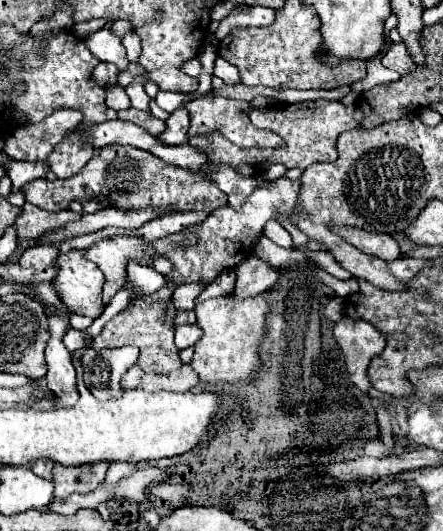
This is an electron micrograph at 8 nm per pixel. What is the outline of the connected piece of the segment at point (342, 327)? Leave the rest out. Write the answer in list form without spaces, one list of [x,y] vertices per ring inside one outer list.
[[[344,316],[334,326],[334,336],[346,358],[346,370],[350,374],[350,380],[356,388],[360,388],[360,392],[368,392],[370,382],[366,378],[366,368],[370,360],[384,350],[386,336],[372,324],[364,320],[352,320],[348,316]]]

